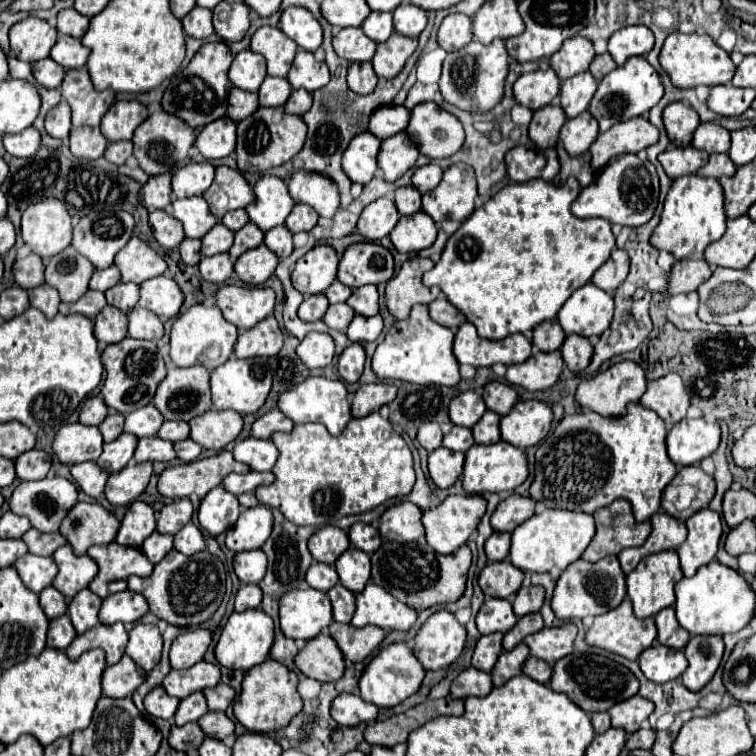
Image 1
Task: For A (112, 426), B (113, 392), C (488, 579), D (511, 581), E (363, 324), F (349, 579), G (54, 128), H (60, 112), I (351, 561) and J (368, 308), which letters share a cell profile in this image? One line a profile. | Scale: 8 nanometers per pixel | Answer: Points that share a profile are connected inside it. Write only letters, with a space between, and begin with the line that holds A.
A
B
C D
E
F I
G H
J

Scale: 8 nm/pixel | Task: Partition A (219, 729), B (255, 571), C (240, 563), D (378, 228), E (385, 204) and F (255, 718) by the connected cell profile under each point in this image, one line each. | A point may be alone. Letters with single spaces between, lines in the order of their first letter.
A
B C
D E
F

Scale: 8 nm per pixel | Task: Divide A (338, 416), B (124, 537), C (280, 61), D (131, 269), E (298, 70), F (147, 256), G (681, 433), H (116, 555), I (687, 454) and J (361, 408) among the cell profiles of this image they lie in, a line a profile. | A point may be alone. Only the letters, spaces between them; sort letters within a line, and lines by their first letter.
A
B
C
D F
E
G I
H
J

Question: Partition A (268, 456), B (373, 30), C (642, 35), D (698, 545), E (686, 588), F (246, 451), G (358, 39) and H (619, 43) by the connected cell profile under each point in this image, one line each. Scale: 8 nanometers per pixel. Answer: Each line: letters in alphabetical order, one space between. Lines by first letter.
A F
B
C H
D
E
G

